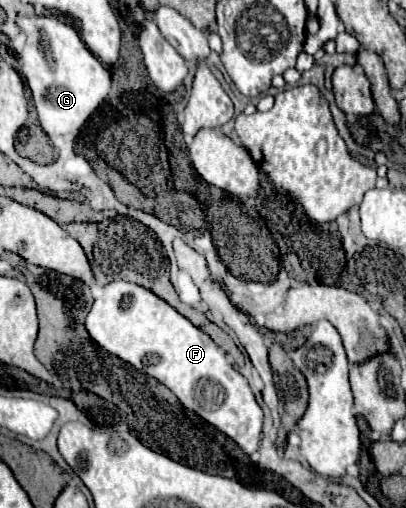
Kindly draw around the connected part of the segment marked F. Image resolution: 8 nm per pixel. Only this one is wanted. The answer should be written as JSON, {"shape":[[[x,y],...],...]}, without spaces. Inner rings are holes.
{"shape":[[[111,281],[103,287],[103,293],[95,299],[85,327],[89,335],[109,353],[117,355],[119,359],[131,363],[135,369],[145,371],[147,375],[155,377],[159,383],[169,387],[177,399],[201,419],[217,427],[221,433],[231,437],[247,455],[259,449],[261,427],[263,427],[263,411],[255,401],[255,395],[247,383],[247,379],[229,363],[225,351],[201,329],[197,329],[187,317],[183,317],[177,309],[157,297],[153,291],[133,285],[131,281]]]}

